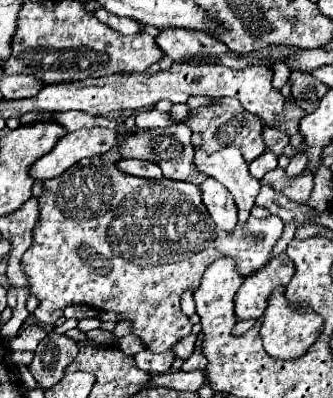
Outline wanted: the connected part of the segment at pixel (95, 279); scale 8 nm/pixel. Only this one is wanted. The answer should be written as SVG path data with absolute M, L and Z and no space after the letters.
M93 156L93 158L83 158L79 160L77 164L73 164L71 168L67 168L61 176L53 178L53 180L45 180L43 182L43 194L39 198L39 222L37 226L33 228L33 242L31 246L27 248L27 252L21 256L21 264L23 264L23 272L29 280L29 290L33 296L37 296L39 300L39 306L35 308L33 316L43 322L43 324L49 324L53 326L61 316L63 316L63 310L71 304L87 304L87 306L93 306L93 308L99 308L99 310L111 310L111 312L117 312L121 314L121 320L129 320L133 322L133 336L137 336L143 344L145 350L151 350L151 352L165 352L169 350L175 342L179 342L181 338L189 336L191 334L191 320L181 312L179 304L181 304L181 294L183 292L195 292L201 284L201 278L203 278L203 272L207 270L209 264L213 264L217 258L223 258L223 256L229 256L235 260L235 266L237 266L237 272L245 278L249 276L251 272L259 270L261 266L265 266L265 262L269 260L269 254L271 254L271 248L275 246L275 242L281 238L283 234L283 222L279 216L267 216L267 218L249 218L245 222L245 226L239 226L233 230L233 234L227 234L225 230L219 230L215 226L215 222L209 218L209 212L205 210L205 204L201 202L201 192L197 186L189 184L189 182L177 182L177 180L167 180L167 178L161 178L161 180L145 180L145 178L137 178L137 176L129 176L121 170L117 170L115 162L111 162L111 158L107 156Z

